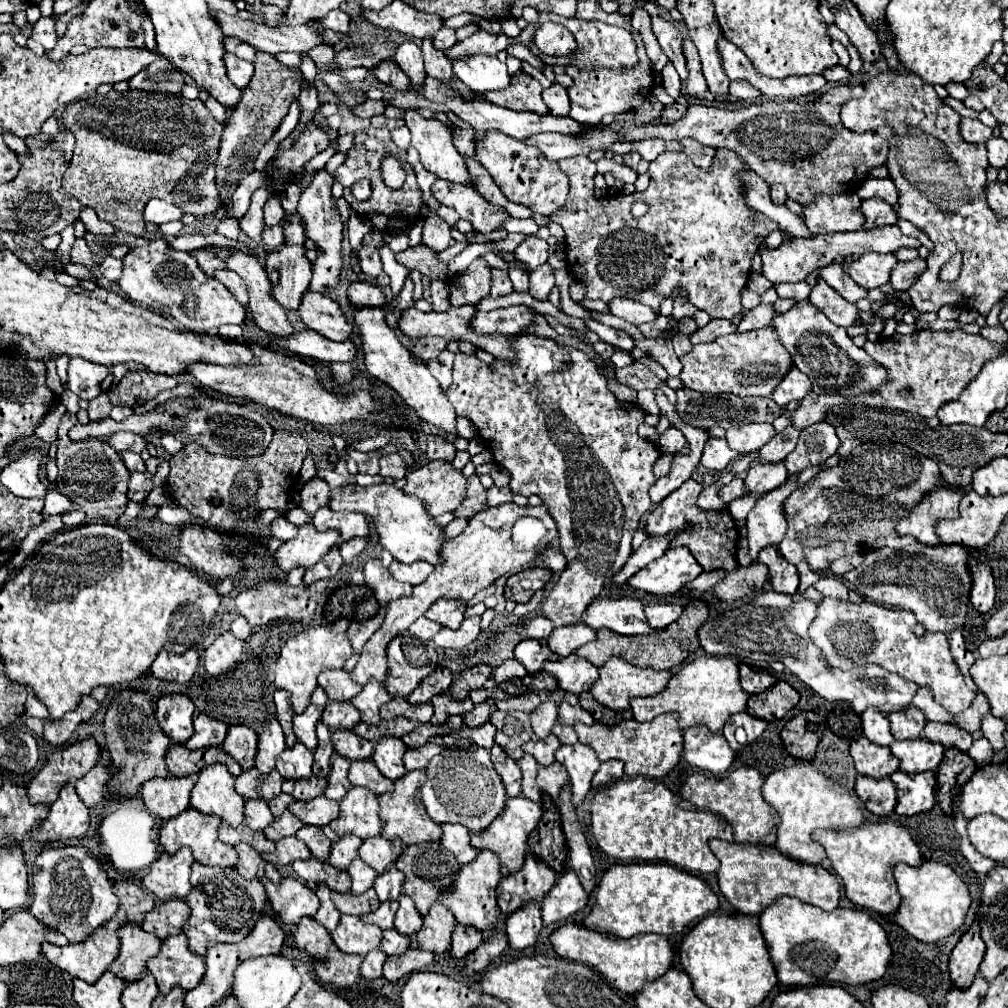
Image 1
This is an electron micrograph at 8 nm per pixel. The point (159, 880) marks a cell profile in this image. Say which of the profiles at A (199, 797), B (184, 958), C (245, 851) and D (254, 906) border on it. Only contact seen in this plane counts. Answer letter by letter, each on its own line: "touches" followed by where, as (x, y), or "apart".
A: apart
B: apart
C: apart
D: touches (190, 881)

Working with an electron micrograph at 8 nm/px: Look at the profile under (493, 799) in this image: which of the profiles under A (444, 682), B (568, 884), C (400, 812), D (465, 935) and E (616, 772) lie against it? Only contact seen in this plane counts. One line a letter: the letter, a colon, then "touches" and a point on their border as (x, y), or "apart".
A: apart
B: apart
C: touches (423, 802)
D: apart
E: apart

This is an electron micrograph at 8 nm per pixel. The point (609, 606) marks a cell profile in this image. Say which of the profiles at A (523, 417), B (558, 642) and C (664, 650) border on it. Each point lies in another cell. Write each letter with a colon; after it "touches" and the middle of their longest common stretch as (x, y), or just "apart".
A: touches (587, 607)
B: touches (588, 626)
C: touches (623, 634)

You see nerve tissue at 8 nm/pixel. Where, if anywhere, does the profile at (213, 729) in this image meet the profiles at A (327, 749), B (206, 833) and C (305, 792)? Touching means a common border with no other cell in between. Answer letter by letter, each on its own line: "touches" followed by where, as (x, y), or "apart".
A: apart
B: apart
C: apart

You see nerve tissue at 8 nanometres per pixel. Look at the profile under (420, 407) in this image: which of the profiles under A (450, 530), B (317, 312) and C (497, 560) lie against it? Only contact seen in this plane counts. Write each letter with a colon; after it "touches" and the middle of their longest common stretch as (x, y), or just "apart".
A: apart
B: touches (352, 324)
C: apart

